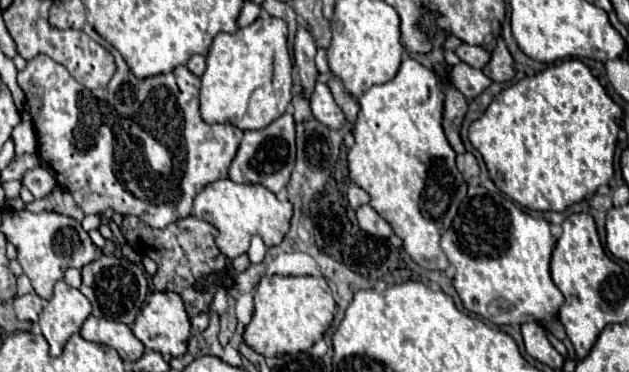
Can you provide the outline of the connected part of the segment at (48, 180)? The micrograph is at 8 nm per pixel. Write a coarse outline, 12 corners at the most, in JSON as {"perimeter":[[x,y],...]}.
{"perimeter":[[41,166],[23,174],[25,188],[43,198],[55,186],[53,176]]}

